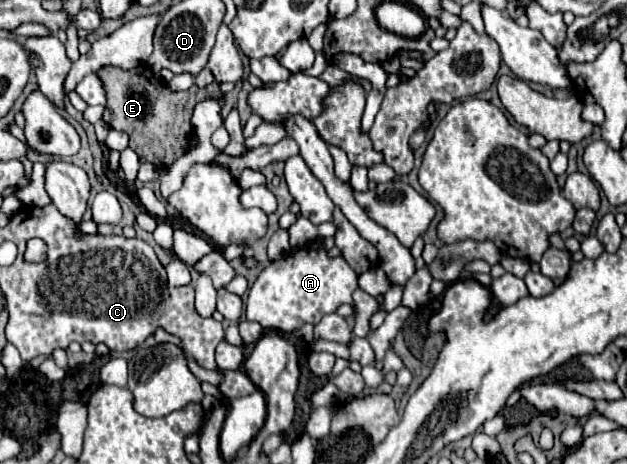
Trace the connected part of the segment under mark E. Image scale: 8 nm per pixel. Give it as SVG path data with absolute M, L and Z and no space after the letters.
M103 67L99 71L99 77L107 91L107 111L105 121L117 129L125 131L129 135L129 147L139 155L141 163L153 163L155 167L169 167L173 165L185 151L189 151L189 139L193 133L191 117L193 109L199 101L205 99L219 99L223 105L223 93L219 89L219 83L213 81L209 87L197 87L193 85L187 91L171 91L163 81L153 83L153 75L149 67L137 67L135 71L125 71L119 67Z

